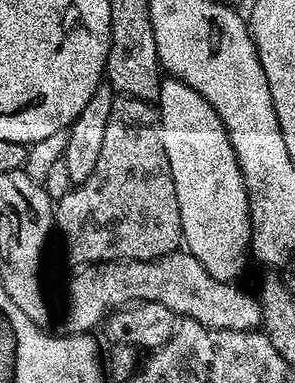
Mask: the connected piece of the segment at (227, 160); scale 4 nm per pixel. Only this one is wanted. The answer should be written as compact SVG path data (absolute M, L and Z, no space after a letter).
M173 78L163 79L156 104L162 117L164 151L168 153L168 166L172 166L172 182L176 182L176 202L180 202L180 226L185 251L192 253L196 262L217 280L237 281L246 268L250 250L250 207L248 190L226 133L224 122L212 106L196 90Z

